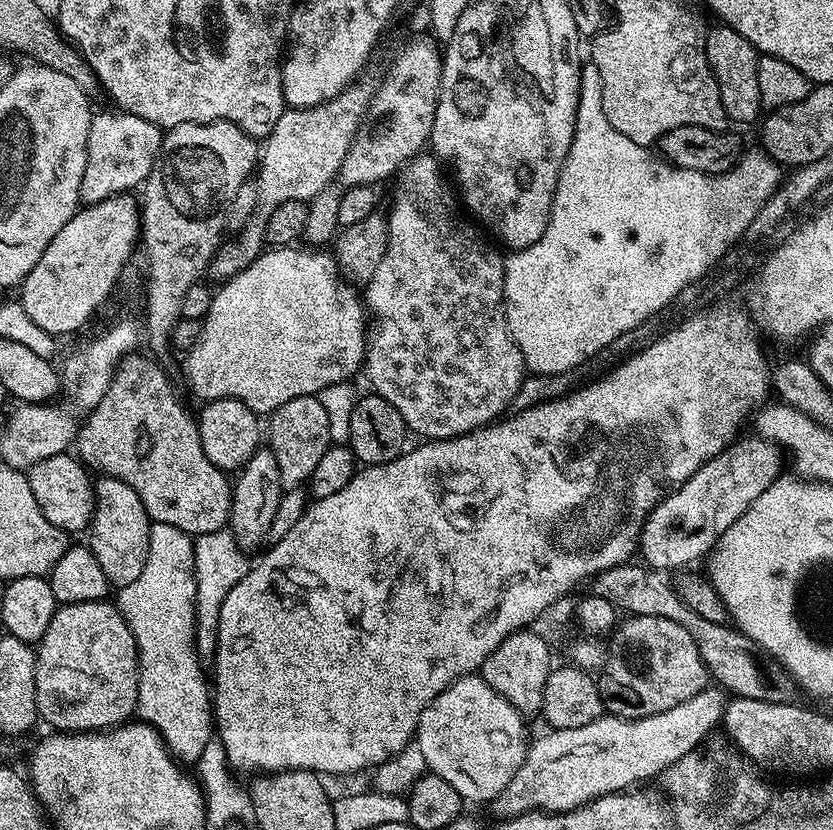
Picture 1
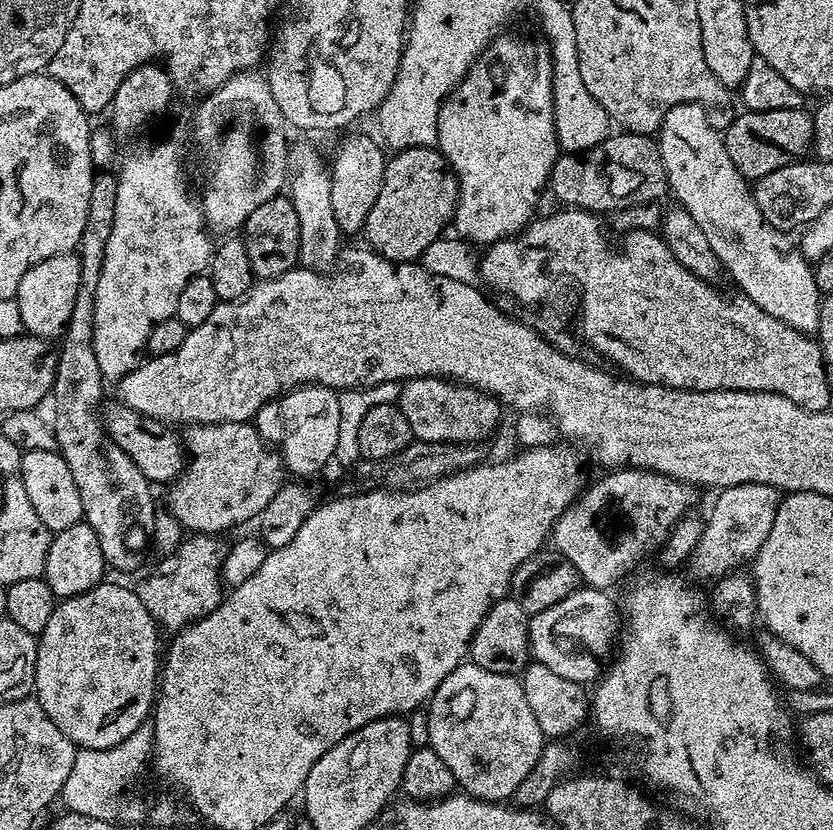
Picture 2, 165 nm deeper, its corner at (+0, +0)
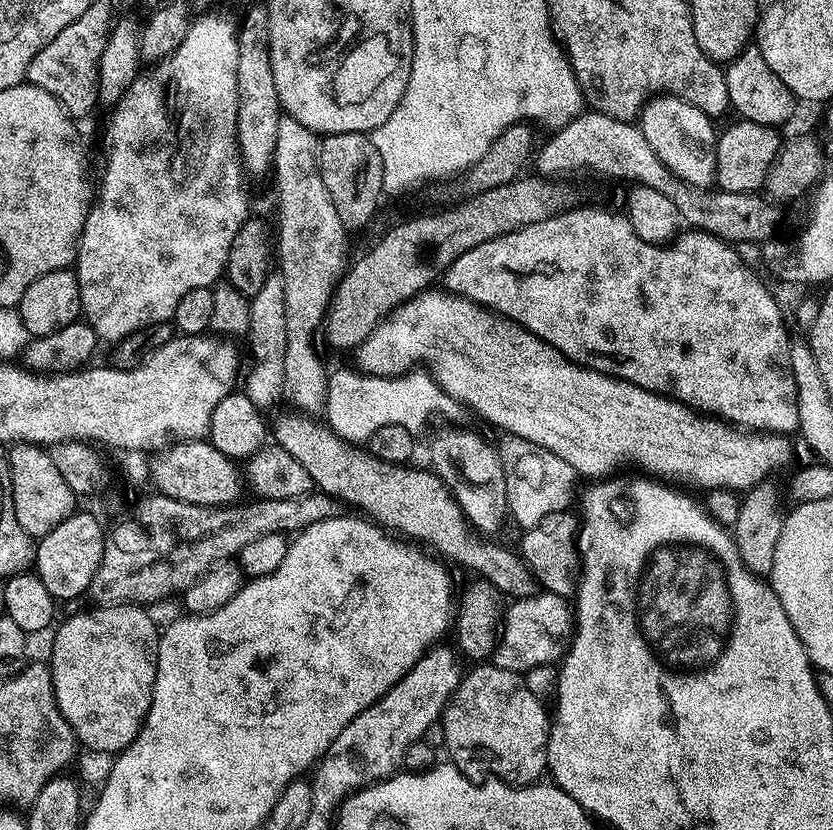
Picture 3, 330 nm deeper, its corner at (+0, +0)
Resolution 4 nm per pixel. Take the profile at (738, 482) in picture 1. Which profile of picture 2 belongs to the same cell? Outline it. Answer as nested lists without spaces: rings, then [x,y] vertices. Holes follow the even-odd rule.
[[[627,467],[609,471],[604,475],[608,476],[602,477],[597,484],[589,483],[587,487],[585,487],[584,491],[577,496],[575,502],[573,502],[573,504],[570,505],[570,507],[567,508],[563,514],[561,514],[558,518],[558,522],[554,527],[552,527],[550,544],[555,551],[559,552],[560,555],[564,556],[572,563],[574,570],[578,570],[581,581],[583,581],[587,587],[608,590],[611,589],[611,584],[618,583],[619,580],[622,579],[623,576],[626,575],[627,572],[630,571],[631,568],[634,567],[635,564],[638,563],[639,560],[651,550],[651,548],[653,548],[653,550],[659,549],[661,545],[663,545],[664,541],[667,540],[668,533],[671,532],[672,529],[684,519],[685,516],[689,515],[689,513],[693,511],[692,503],[696,500],[697,489],[691,484],[684,484],[680,480],[675,480],[669,476],[663,476],[661,472],[646,472],[642,468]]]

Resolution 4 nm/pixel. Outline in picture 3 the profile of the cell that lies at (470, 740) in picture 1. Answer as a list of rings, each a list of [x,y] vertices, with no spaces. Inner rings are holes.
[[[484,662],[479,666],[481,668],[469,671],[461,680],[459,690],[444,710],[444,748],[452,755],[449,756],[451,763],[461,772],[475,774],[480,778],[503,780],[513,786],[537,783],[543,777],[540,775],[545,775],[548,766],[549,709],[544,709],[544,700],[531,692],[521,673],[499,668],[491,662]]]

